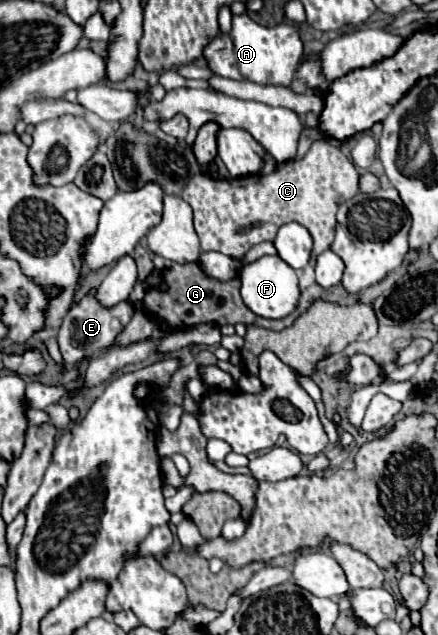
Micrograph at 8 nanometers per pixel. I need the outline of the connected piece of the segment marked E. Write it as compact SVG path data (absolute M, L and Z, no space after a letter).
M91 292L89 296L85 296L77 306L69 308L69 312L63 318L63 324L59 328L59 350L65 362L75 364L81 358L91 358L95 354L101 354L105 350L111 350L115 336L127 326L127 322L133 316L133 306L129 302L121 302L113 308L103 308L97 300L95 300L95 292Z

